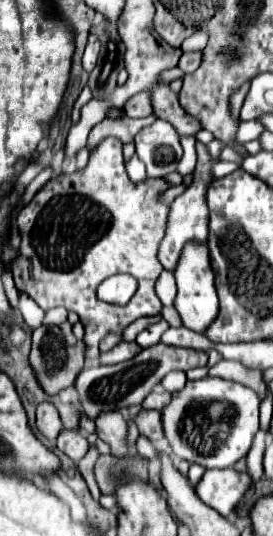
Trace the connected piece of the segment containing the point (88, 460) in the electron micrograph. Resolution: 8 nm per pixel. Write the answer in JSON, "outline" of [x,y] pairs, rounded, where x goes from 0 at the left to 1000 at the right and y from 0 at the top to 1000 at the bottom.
{"outline":[[[333,832],[333,840],[282,862],[282,873],[289,873],[297,888],[311,892],[326,914],[333,914],[333,925],[341,925],[348,933],[363,933],[363,925],[370,925],[370,918],[363,918],[363,910],[355,910],[355,899],[348,899],[348,892],[341,892],[341,866],[348,866],[355,854],[363,854],[363,847],[355,847],[348,832]]]}

